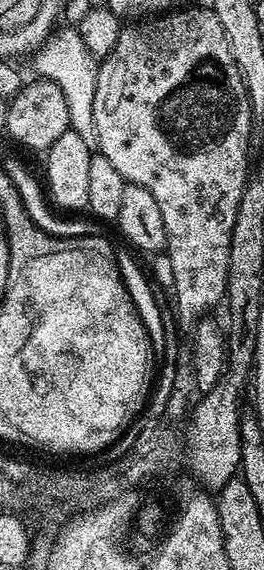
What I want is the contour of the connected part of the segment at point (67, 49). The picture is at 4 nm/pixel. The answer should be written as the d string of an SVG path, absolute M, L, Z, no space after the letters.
M61 27L50 34L48 40L34 54L35 69L44 80L55 82L63 91L68 105L68 119L71 129L83 137L90 148L96 146L94 135L95 86L98 78L98 60L88 51L76 28Z

